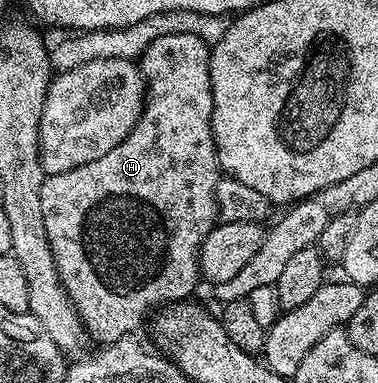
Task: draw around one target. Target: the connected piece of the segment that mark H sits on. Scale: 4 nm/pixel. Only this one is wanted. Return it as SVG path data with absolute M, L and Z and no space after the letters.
M181 32L180 34L166 34L157 36L153 44L149 44L141 55L141 69L144 78L147 79L147 101L143 103L143 111L129 136L113 148L113 152L105 152L97 160L89 160L89 164L81 164L69 172L60 174L48 174L41 184L41 216L45 216L45 232L49 236L49 244L53 252L53 260L57 266L59 279L67 294L71 297L71 303L83 321L83 329L92 339L99 344L116 342L119 338L126 338L136 333L135 329L143 322L147 313L158 311L159 307L172 302L181 302L192 297L195 285L201 282L199 272L199 249L203 238L209 236L209 232L217 225L219 209L215 203L217 184L221 177L219 169L219 157L215 151L213 140L213 92L209 80L209 60L211 59L211 46L205 40L201 40L199 34Z

